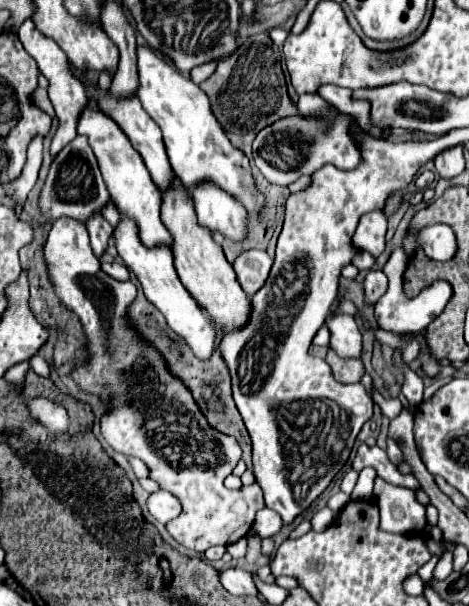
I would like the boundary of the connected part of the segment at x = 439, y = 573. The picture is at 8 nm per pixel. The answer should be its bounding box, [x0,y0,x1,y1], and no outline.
[432,553,452,581]

